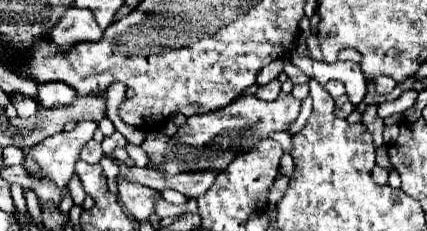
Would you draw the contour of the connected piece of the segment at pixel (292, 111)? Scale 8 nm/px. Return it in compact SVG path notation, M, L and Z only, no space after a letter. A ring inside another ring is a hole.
M284 92L272 102L264 102L254 94L238 96L236 100L232 100L232 104L218 108L216 112L196 114L192 118L176 114L173 122L180 127L178 134L168 138L162 130L148 132L146 140L142 142L142 150L150 158L150 168L158 170L164 176L176 176L180 172L202 172L202 170L222 172L236 156L252 150L260 140L266 140L272 132L288 130L298 118L300 106L302 106L300 100Z

